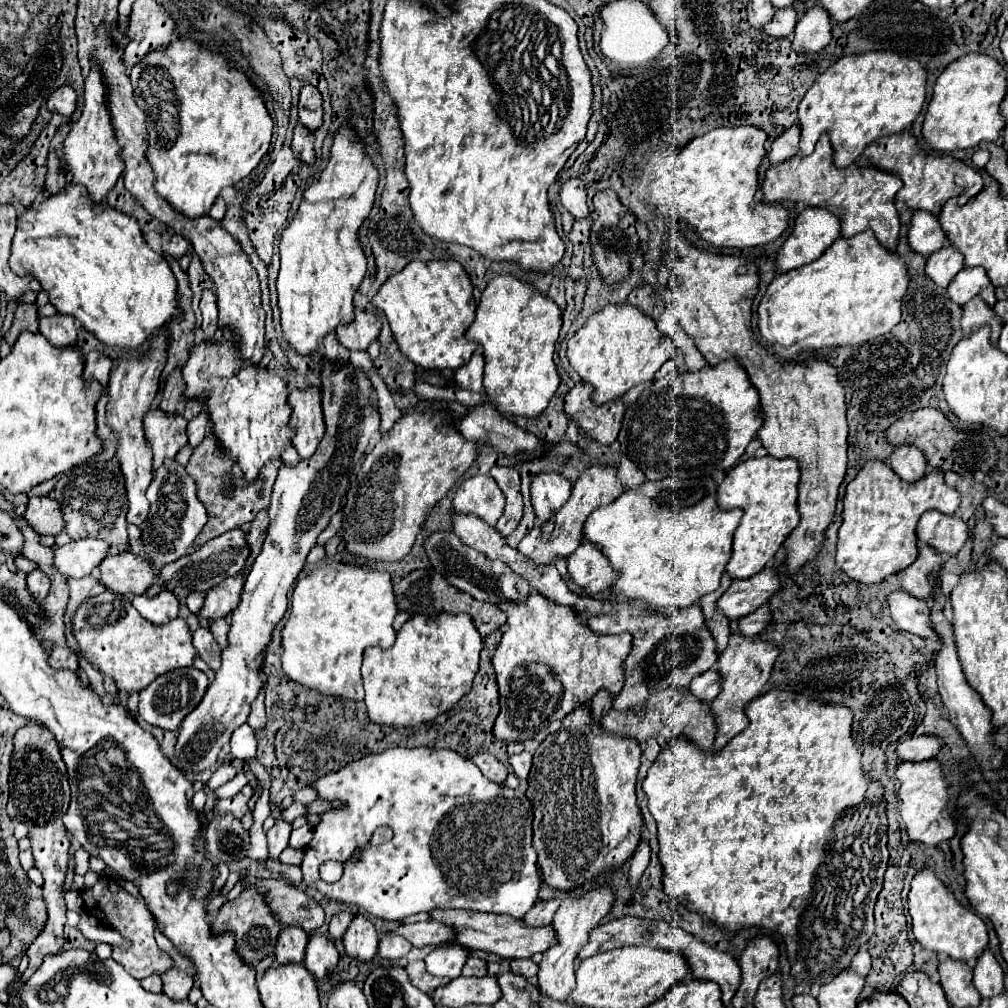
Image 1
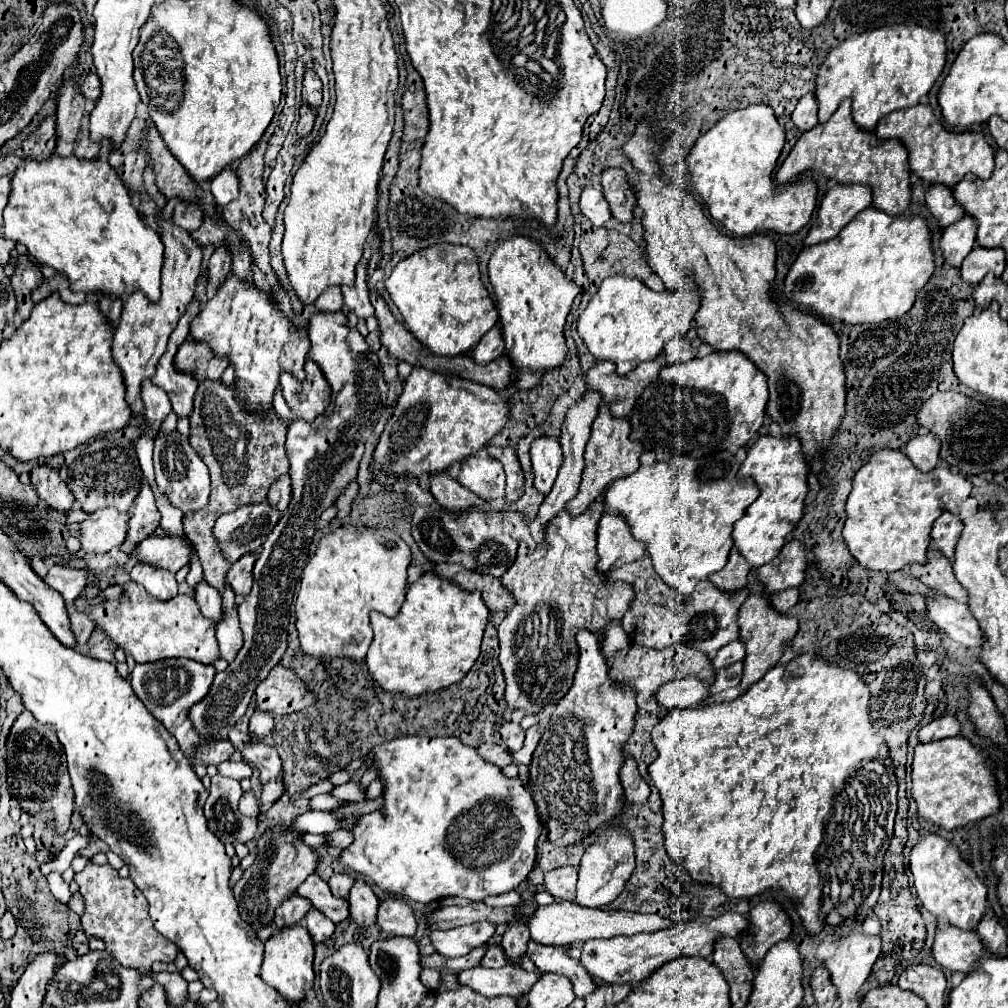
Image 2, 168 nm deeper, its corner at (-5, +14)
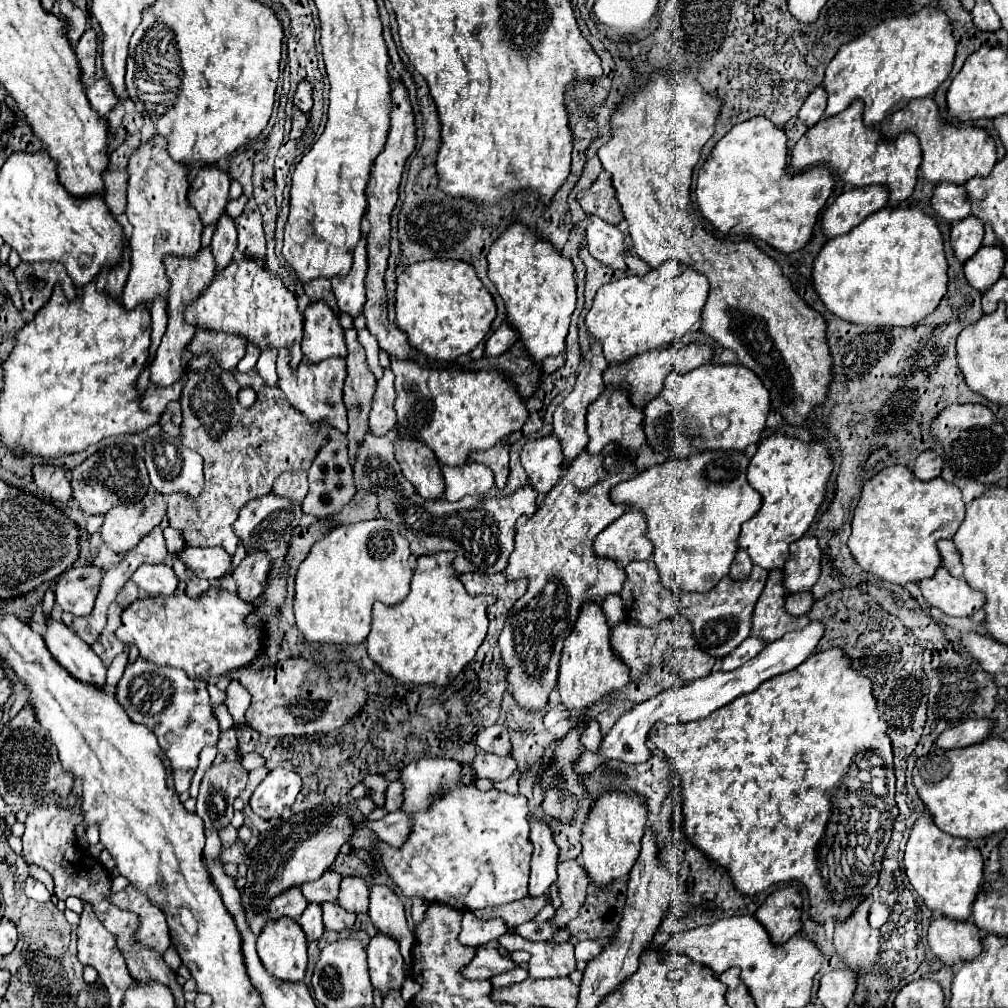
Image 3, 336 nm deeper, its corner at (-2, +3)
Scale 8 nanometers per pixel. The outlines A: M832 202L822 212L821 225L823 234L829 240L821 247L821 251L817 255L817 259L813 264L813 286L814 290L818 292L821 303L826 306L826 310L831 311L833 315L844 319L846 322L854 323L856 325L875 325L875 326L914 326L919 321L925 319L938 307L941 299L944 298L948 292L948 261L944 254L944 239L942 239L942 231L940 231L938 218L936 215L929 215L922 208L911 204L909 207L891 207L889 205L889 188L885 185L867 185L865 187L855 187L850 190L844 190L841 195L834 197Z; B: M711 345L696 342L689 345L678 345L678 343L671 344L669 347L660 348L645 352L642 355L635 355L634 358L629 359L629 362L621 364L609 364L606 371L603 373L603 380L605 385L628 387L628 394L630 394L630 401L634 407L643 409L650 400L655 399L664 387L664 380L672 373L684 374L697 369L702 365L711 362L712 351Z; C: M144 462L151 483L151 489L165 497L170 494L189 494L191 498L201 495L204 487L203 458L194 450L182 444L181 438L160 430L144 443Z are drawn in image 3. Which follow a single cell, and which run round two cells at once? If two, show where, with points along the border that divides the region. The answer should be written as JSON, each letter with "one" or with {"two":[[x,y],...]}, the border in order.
{"A":{"two":[[888,204],[869,214],[848,232],[828,239]]},"B":"one","C":"one"}

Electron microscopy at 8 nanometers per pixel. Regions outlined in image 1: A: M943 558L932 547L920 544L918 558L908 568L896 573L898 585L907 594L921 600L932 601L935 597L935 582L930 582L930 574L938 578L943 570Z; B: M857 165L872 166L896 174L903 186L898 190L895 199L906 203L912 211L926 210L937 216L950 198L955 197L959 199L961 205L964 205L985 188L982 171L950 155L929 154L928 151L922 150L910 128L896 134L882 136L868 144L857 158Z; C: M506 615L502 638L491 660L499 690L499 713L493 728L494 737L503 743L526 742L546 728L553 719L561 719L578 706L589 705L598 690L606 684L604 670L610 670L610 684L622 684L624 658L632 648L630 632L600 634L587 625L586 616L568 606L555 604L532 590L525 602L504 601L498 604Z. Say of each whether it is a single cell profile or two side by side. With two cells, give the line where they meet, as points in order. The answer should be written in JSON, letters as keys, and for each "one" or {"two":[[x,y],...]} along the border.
{"A":"one","B":"one","C":"one"}

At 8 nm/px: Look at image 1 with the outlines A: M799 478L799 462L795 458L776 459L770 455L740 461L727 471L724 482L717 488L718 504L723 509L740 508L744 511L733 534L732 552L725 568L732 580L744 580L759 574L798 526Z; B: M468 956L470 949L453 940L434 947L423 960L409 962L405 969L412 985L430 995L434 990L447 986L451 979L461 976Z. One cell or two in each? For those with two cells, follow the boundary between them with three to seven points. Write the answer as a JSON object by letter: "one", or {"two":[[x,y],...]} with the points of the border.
{"A":"one","B":{"two":[[423,959],[424,967],[428,972],[451,978]]}}

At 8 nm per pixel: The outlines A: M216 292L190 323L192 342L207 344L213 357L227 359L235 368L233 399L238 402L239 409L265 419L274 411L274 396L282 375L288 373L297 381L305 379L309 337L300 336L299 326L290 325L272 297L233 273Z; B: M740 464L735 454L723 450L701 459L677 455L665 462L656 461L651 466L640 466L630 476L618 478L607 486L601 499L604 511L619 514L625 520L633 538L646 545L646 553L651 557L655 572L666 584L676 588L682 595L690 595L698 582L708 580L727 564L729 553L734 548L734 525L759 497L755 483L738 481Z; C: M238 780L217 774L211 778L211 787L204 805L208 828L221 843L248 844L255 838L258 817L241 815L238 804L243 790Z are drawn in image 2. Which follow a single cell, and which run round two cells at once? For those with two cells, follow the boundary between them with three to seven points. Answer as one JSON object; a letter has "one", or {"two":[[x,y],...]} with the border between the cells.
{"A":"one","B":"one","C":"one"}

